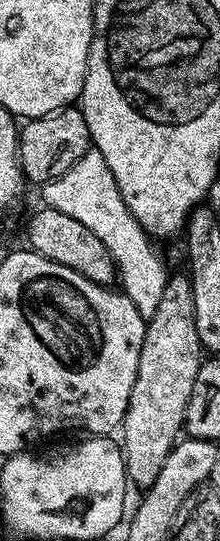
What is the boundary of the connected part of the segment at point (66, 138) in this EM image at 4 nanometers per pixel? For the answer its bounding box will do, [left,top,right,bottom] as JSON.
[19,107,91,186]

